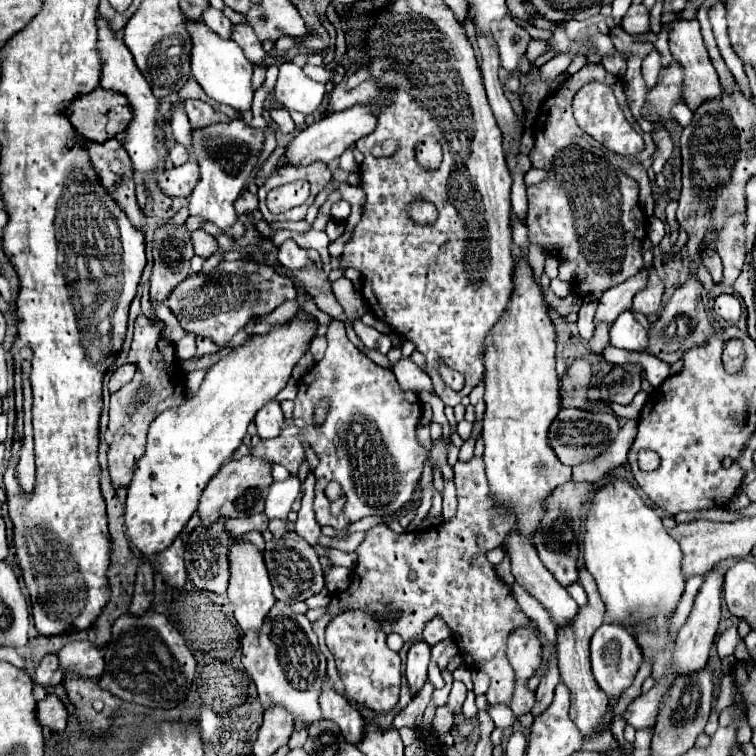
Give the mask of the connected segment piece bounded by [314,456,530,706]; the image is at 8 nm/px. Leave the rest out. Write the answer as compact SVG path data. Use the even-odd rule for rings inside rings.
M472 456L468 462L456 462L454 472L460 500L456 518L438 524L436 528L406 534L396 534L388 526L372 528L356 550L360 560L354 568L350 588L332 596L328 614L314 622L314 632L318 634L320 648L328 660L328 678L338 692L344 692L344 684L340 684L334 656L324 644L324 630L334 618L334 602L336 614L350 608L368 608L372 614L382 618L386 632L398 632L404 638L402 660L406 660L408 648L416 644L416 640L422 640L424 624L434 616L444 618L454 638L458 638L460 656L466 666L490 676L490 690L486 692L488 704L510 704L514 670L506 658L506 640L516 626L530 624L530 620L512 598L508 586L498 582L496 570L488 562L486 552L502 546L504 538L512 530L512 516L496 508L496 500L492 500L492 494L488 492L482 458Z

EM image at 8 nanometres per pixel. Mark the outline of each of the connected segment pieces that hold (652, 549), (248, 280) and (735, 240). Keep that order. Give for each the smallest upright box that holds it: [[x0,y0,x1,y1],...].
[[584,478,686,626],[168,262,296,346],[716,214,746,286]]

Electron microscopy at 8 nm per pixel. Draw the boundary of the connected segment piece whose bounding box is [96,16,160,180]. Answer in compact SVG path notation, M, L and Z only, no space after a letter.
M96 20L98 26L98 54L100 54L100 62L102 62L102 76L100 76L100 86L102 88L112 88L122 92L134 110L134 120L130 122L126 136L128 140L124 142L126 152L130 154L130 160L138 172L138 178L148 180L154 176L154 168L160 160L160 150L158 150L158 124L156 124L156 116L158 116L158 100L152 94L148 82L144 80L144 76L140 74L140 70L134 64L134 58L128 50L128 46L124 44L124 40L118 40L116 32L112 32L112 28L108 28L108 24L104 24L104 20Z

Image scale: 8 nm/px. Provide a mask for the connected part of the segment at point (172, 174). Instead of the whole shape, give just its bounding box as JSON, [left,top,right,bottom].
[156,162,200,198]

